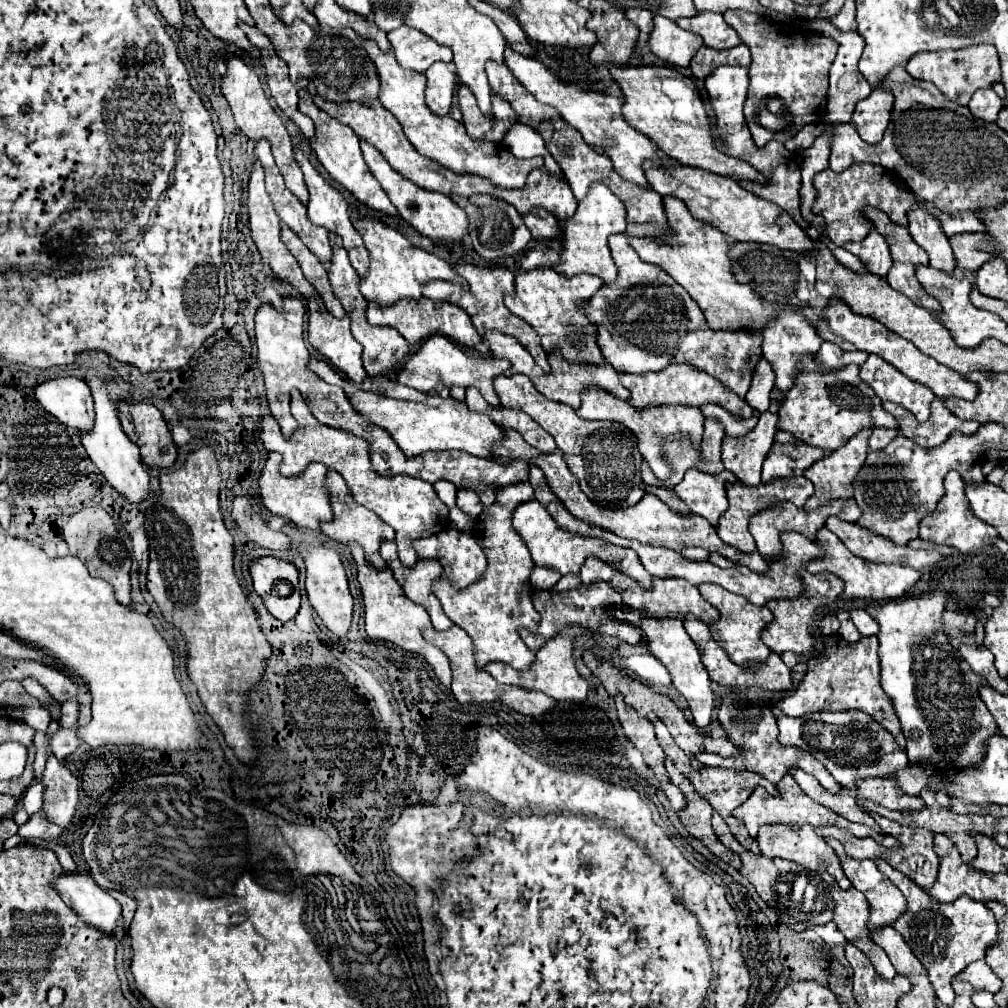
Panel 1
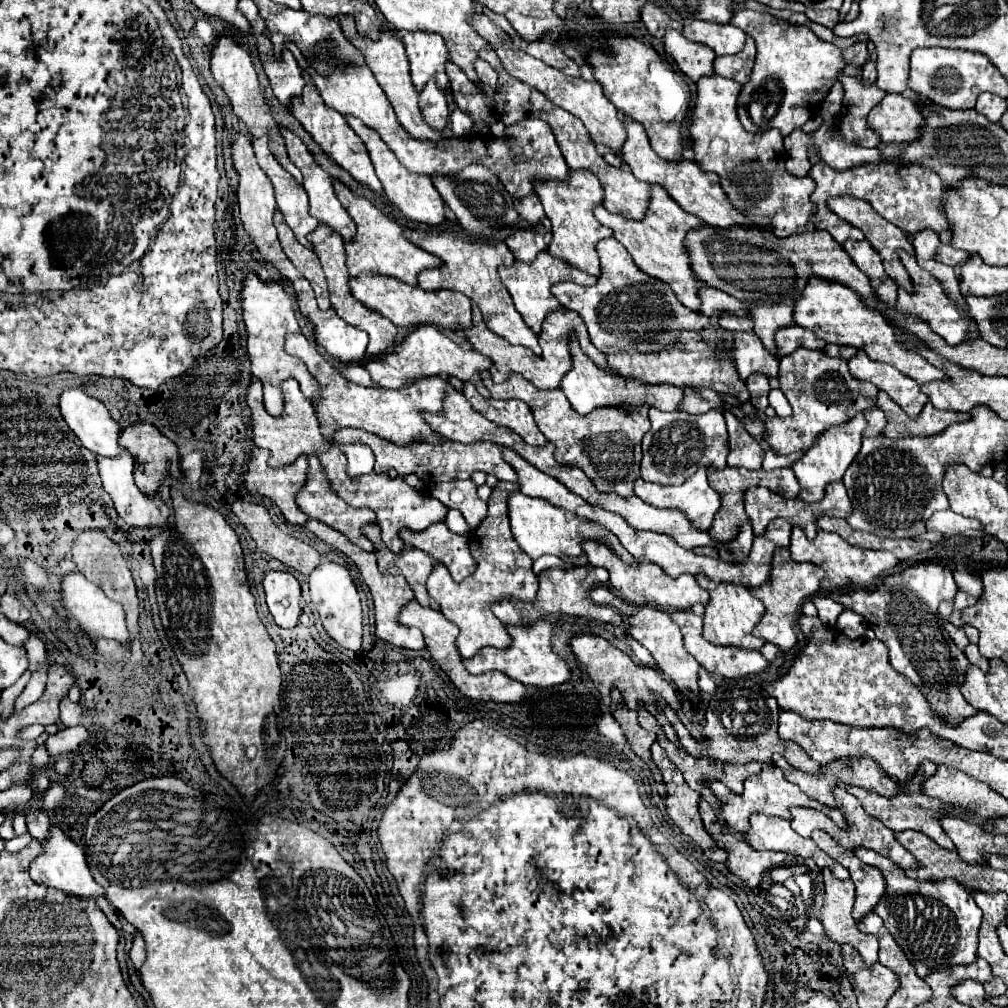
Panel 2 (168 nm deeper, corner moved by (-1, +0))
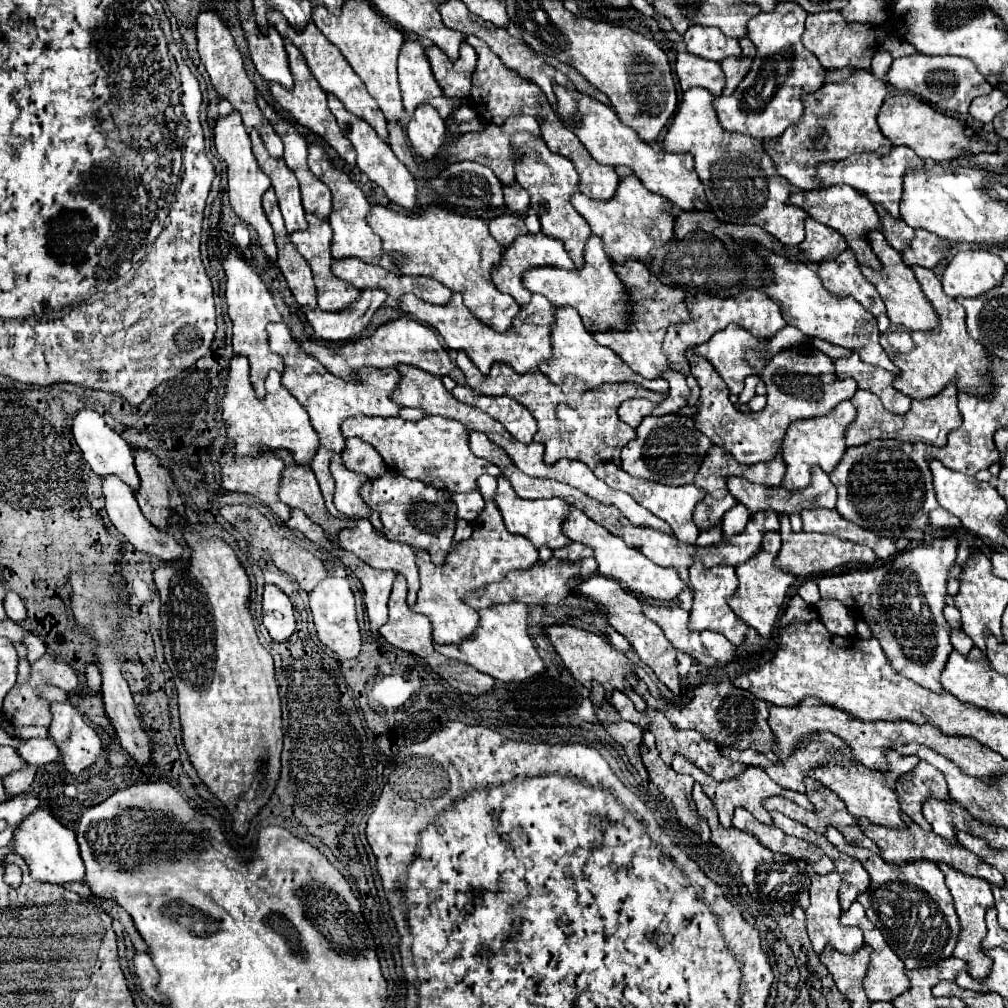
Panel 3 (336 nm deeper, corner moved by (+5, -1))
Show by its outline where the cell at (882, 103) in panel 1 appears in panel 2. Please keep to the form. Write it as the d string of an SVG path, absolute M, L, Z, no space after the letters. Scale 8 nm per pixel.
M887 94L871 112L869 128L879 134L883 144L889 142L913 142L917 138L923 116L917 102L903 98L901 94Z

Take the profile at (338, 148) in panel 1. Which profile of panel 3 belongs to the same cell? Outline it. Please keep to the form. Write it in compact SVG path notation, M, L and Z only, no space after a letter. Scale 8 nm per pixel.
M283 39L283 41L285 41L287 55L289 55L289 65L291 65L291 73L293 73L295 85L293 85L293 89L285 89L285 87L281 87L279 83L269 83L271 95L277 99L277 103L279 103L287 113L293 115L293 119L295 119L297 123L301 123L303 127L315 131L315 133L317 133L319 137L323 137L347 163L355 165L355 151L353 151L353 147L351 147L351 141L339 131L337 121L335 121L335 117L331 115L329 107L327 107L327 95L325 95L325 91L317 85L317 81L315 81L315 77L311 75L305 59L303 59L303 55L301 55L301 51L299 51L293 43L287 43L287 39Z

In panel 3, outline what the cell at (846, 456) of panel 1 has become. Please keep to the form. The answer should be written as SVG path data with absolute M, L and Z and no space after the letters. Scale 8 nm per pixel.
M843 401L843 403L835 405L827 415L821 415L817 419L795 421L787 429L787 435L783 437L783 449L781 449L783 461L787 465L787 473L785 473L785 479L783 479L785 489L793 491L793 489L807 487L813 467L821 467L825 473L831 473L835 469L835 465L841 461L841 457L845 453L843 433L847 429L847 425L855 419L855 415L857 415L857 411L855 411L853 403Z

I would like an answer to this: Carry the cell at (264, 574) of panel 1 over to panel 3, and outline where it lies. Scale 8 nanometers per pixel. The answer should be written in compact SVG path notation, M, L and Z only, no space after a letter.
M265 585L263 591L263 625L277 643L289 641L295 631L295 613L291 599L275 585Z

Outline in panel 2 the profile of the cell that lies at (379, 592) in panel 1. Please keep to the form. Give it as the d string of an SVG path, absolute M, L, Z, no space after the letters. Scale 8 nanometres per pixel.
M309 520L305 524L307 530L311 530L317 538L321 538L323 542L331 544L333 548L341 550L343 554L347 554L355 564L357 568L361 570L361 576L365 580L365 584L369 586L371 590L371 596L373 596L373 602L375 602L375 634L381 638L381 640L387 640L389 644L395 644L399 648L407 648L407 650L425 650L425 640L423 640L423 634L421 630L417 628L407 628L407 626L401 626L397 622L397 616L399 612L403 610L405 604L409 604L413 600L413 590L409 588L409 584L405 582L403 576L389 576L389 574L381 574L379 568L377 568L377 560L375 560L375 554L373 552L365 552L361 550L359 546L355 546L353 542L349 542L349 538L345 538L341 532L321 524L319 520Z

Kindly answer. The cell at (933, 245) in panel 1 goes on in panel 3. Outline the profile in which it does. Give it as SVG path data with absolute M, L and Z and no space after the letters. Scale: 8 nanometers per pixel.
M911 267L915 277L919 279L919 285L923 287L923 293L927 295L931 307L935 307L935 313L939 313L939 331L907 331L902 327L891 327L880 335L880 344L889 355L889 359L897 365L899 373L895 375L895 389L905 393L911 399L927 399L931 395L937 395L951 379L957 375L957 389L973 395L989 395L993 391L991 381L985 377L987 367L991 365L991 359L983 351L981 343L975 343L975 339L969 337L965 329L965 311L963 307L943 293L939 277L925 267Z

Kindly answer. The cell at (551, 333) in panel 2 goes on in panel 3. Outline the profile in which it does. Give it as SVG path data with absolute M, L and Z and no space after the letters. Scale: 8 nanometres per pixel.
M453 293L453 297L445 305L431 305L431 303L421 301L415 295L403 295L397 307L403 313L411 315L413 319L435 327L437 333L445 339L447 347L453 351L459 351L459 349L465 351L483 375L487 375L491 365L497 361L511 365L519 373L525 373L531 367L537 367L539 363L549 361L551 357L551 335L549 333L551 333L555 307L543 295L533 295L531 303L525 303L519 315L515 315L515 327L511 327L511 331L503 331L503 335L491 331L491 327L487 327L485 323L479 323L479 319L475 319L469 313L469 309L463 305L459 293Z

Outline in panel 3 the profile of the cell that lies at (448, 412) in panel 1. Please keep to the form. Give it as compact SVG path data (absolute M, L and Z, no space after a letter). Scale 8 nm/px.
M269 323L267 325L267 335L269 335L269 347L273 353L283 357L285 363L285 371L283 371L283 379L281 385L305 407L305 411L311 417L311 425L319 435L319 449L311 461L311 469L317 475L321 493L325 497L325 505L329 509L329 513L333 517L343 517L339 515L339 511L333 505L333 493L335 493L335 479L329 471L331 465L331 457L337 453L337 449L341 447L341 421L345 421L347 417L353 417L357 413L361 415L381 415L381 417L397 417L399 413L399 405L395 401L391 401L391 391L397 387L399 383L399 373L397 369L371 369L371 367L361 367L357 371L357 381L343 381L335 375L329 375L323 365L319 365L313 357L309 357L305 351L299 351L299 343L295 343L295 339L291 339L291 333L287 329L285 323Z

